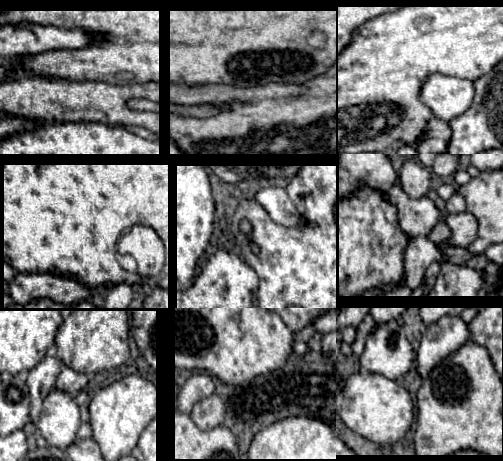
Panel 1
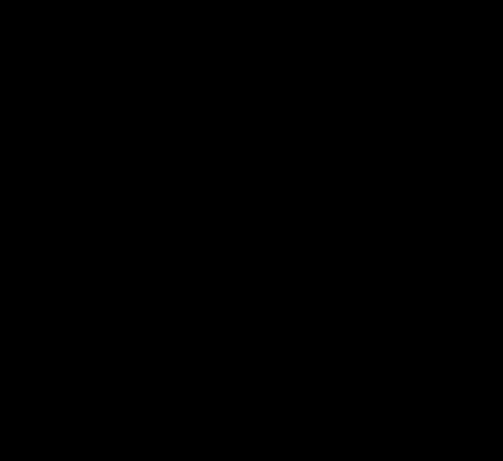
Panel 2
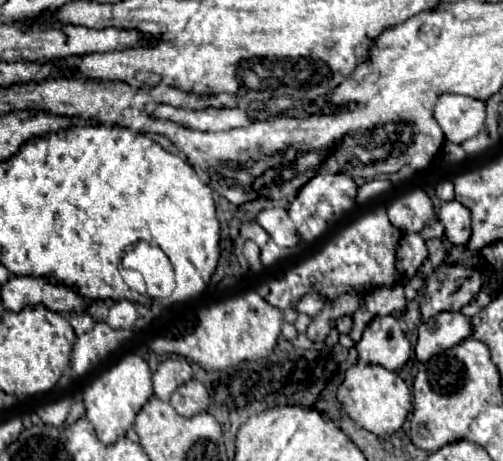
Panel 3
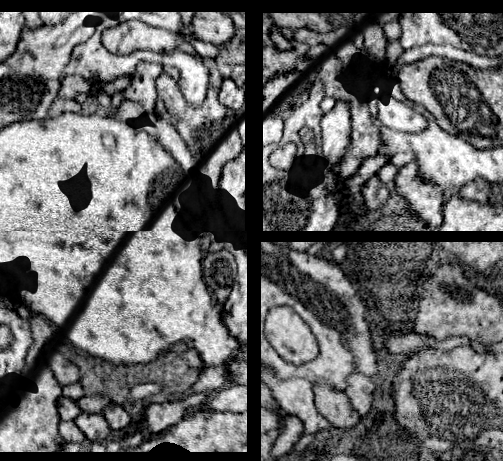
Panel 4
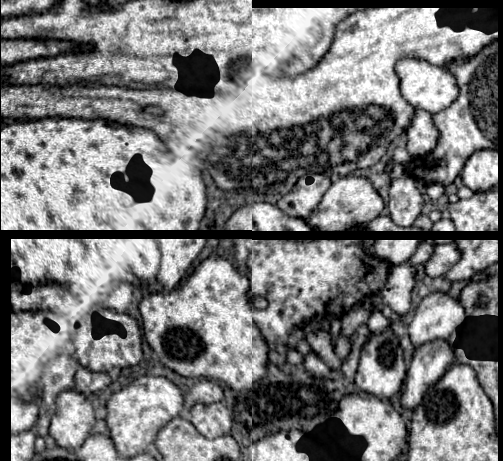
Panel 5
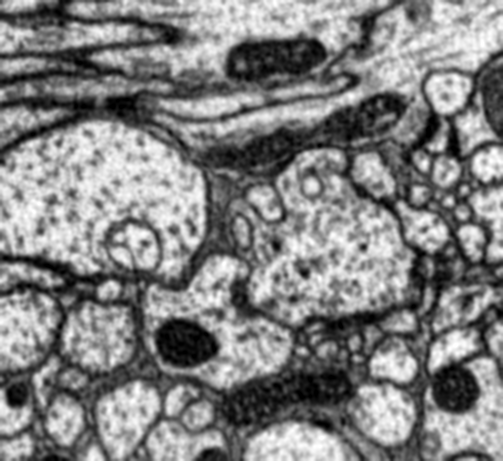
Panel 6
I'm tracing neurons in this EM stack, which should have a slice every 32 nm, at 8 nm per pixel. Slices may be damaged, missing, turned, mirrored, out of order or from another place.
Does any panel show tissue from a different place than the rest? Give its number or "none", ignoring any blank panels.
4

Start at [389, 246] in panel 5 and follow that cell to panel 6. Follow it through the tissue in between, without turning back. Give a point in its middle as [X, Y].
[424, 230]

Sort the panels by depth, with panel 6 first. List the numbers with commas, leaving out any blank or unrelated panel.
6, 3, 1, 5

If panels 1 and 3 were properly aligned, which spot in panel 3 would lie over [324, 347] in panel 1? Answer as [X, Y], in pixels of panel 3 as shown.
[310, 330]

